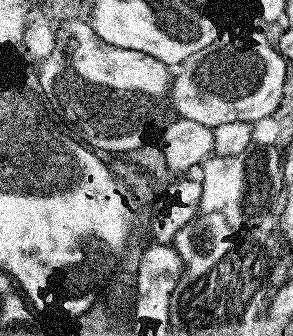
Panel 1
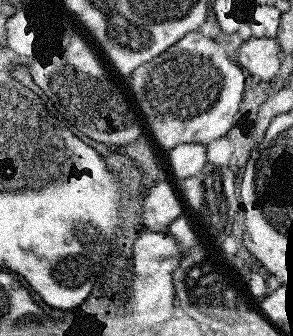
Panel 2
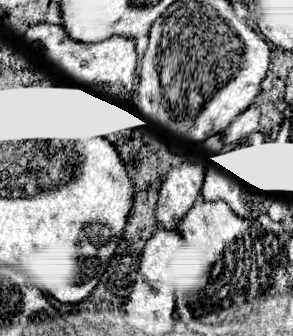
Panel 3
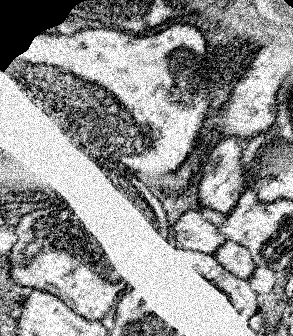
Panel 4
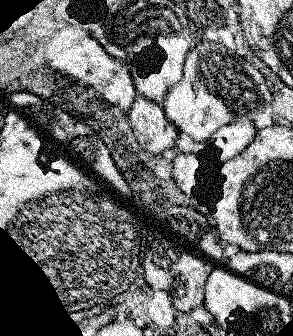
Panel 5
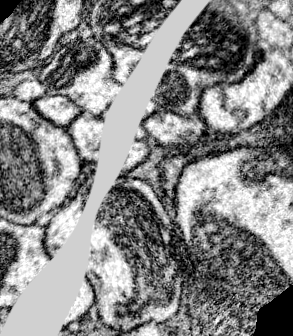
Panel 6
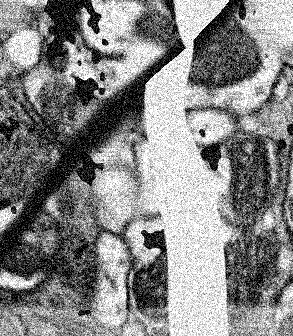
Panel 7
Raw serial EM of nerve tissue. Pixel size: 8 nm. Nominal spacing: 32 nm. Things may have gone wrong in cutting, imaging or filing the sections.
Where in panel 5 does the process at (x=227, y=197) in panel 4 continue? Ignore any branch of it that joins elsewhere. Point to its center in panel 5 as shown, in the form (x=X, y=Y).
(x=153, y=129)

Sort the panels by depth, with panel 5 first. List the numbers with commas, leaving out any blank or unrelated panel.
5, 7, 3, 2, 1, 6, 4

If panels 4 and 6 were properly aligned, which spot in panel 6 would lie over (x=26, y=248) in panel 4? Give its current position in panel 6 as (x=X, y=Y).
(x=138, y=308)

